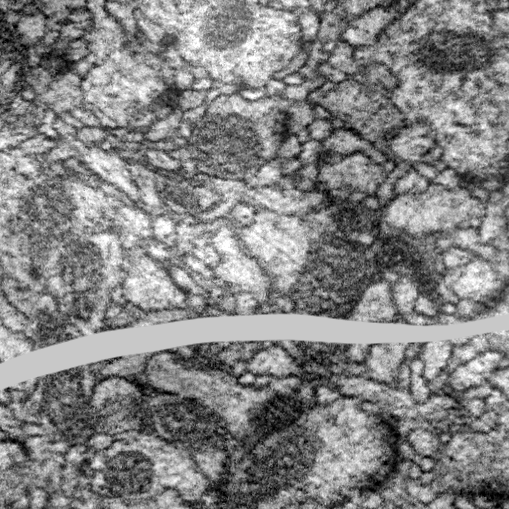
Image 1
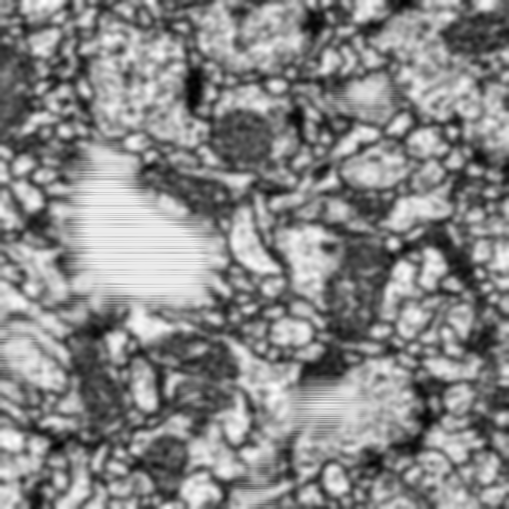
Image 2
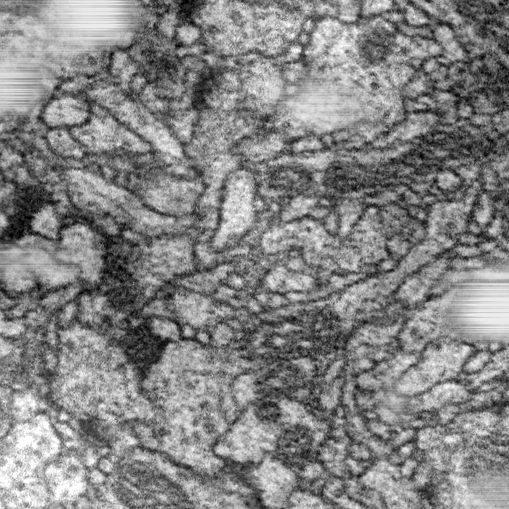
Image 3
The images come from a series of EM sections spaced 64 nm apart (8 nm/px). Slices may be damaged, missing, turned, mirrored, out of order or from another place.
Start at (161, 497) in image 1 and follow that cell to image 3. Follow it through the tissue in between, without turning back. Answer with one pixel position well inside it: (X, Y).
(274, 480)

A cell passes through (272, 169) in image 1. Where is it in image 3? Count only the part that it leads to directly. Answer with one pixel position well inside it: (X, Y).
(182, 123)

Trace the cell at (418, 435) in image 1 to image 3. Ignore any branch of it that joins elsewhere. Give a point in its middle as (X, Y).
(0, 348)

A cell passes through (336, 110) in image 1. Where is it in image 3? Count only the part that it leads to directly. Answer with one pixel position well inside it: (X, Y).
(123, 68)

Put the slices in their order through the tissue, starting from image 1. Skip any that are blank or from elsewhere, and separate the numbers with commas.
1, 2, 3

